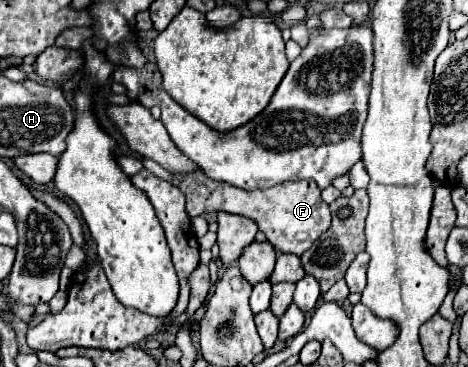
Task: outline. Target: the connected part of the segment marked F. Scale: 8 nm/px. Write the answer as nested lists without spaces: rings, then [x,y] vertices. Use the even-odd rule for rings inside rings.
[[[143,160],[143,164],[157,178],[163,178],[163,180],[181,188],[181,192],[187,198],[187,214],[191,218],[205,214],[205,212],[217,212],[217,210],[253,218],[259,224],[259,230],[265,232],[267,240],[281,252],[301,256],[331,226],[329,204],[323,202],[319,186],[311,180],[287,182],[287,184],[277,184],[277,186],[267,188],[267,190],[247,192],[247,190],[235,188],[233,184],[227,184],[227,182],[219,182],[219,180],[215,182],[209,176],[205,176],[201,170],[191,172],[191,174],[169,174],[157,162]]]

